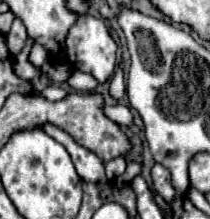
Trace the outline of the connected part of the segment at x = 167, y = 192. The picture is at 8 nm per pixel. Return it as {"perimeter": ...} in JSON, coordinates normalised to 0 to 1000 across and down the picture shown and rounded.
{"perimeter":[[[743,749],[724,767],[724,822],[733,822],[733,868],[790,913],[790,922],[819,922],[838,904],[838,858],[819,849],[810,831],[810,785],[790,785],[781,758]]]}

